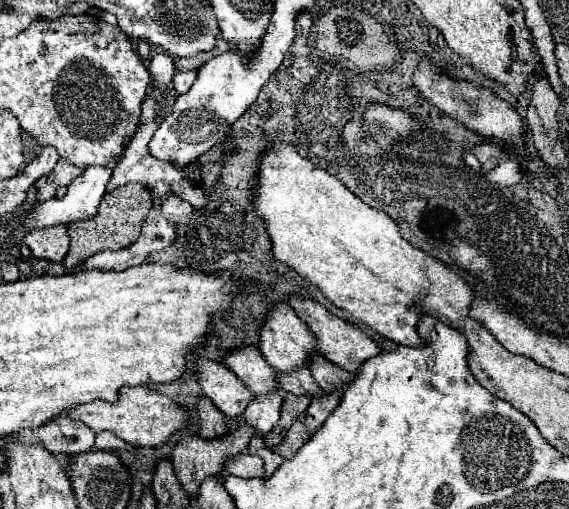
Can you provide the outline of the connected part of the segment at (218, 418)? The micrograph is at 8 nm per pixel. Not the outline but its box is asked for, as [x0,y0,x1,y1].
[198,397,228,439]

